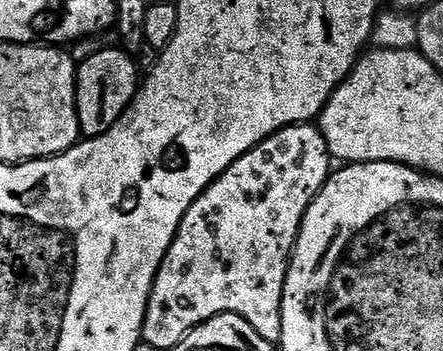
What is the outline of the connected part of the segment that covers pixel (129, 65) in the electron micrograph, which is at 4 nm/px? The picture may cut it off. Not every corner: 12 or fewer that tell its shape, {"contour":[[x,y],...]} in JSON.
{"contour":[[106,48],[77,65],[83,137],[107,132],[140,87],[137,63]]}

